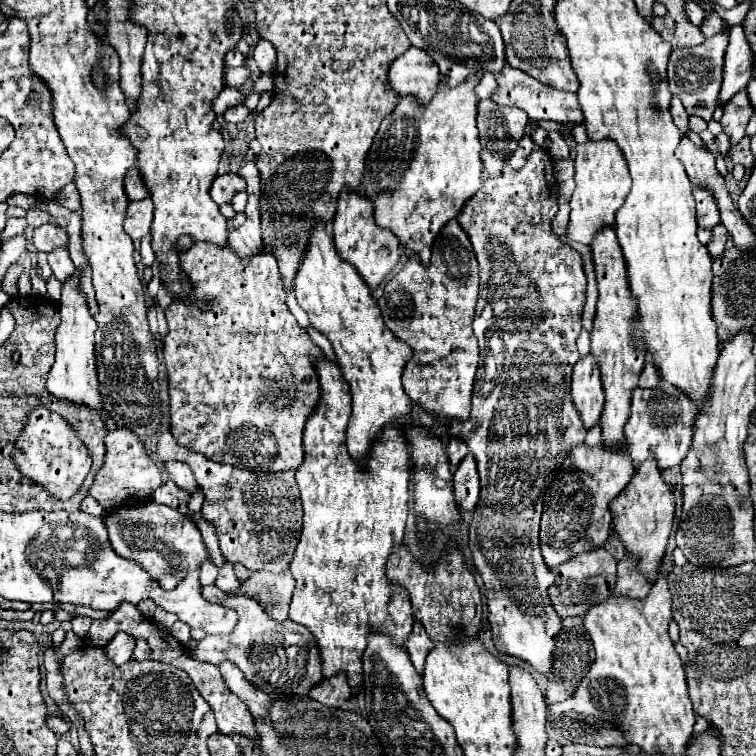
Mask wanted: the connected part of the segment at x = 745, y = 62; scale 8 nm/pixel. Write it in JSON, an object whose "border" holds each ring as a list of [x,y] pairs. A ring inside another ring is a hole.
{"border":[[[734,25],[730,29],[730,45],[724,55],[724,79],[718,93],[720,107],[724,107],[740,89],[746,87],[746,81],[752,77],[752,63],[754,57],[744,31],[740,25]]]}

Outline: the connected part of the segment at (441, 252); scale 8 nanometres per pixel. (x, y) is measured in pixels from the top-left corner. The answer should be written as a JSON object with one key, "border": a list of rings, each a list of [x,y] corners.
{"border":[[[458,221],[446,223],[446,227],[436,237],[432,249],[432,261],[428,267],[420,265],[418,257],[412,255],[404,265],[404,269],[392,281],[386,283],[384,295],[378,299],[378,307],[382,311],[386,327],[396,337],[406,341],[406,345],[410,345],[414,353],[402,377],[406,395],[426,413],[442,417],[444,423],[450,423],[454,419],[466,421],[470,417],[472,383],[478,369],[478,341],[472,331],[476,299],[478,299],[478,261],[474,257],[474,249],[470,245],[470,239],[466,237],[466,231],[458,225]]]}

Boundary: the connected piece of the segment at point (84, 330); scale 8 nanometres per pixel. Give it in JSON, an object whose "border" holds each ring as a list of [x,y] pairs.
{"border":[[[78,271],[74,277],[70,277],[62,285],[62,297],[58,301],[58,311],[62,317],[62,323],[56,331],[56,363],[48,373],[46,389],[54,397],[62,401],[70,401],[76,405],[84,405],[96,413],[102,413],[102,395],[98,385],[98,373],[96,373],[96,357],[94,357],[94,331],[96,321],[88,313],[88,305],[84,295],[80,293],[80,275]]]}

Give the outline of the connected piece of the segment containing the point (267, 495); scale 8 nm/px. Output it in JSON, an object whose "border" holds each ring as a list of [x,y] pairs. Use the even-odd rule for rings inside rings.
{"border":[[[170,431],[160,433],[158,445],[156,445],[156,457],[158,461],[182,461],[190,465],[200,489],[204,491],[204,505],[202,505],[202,517],[216,529],[218,543],[222,555],[230,563],[242,563],[250,571],[272,571],[272,573],[282,573],[288,569],[292,555],[296,551],[300,531],[302,531],[302,503],[300,503],[300,491],[294,481],[294,469],[274,473],[274,471],[246,471],[238,469],[226,463],[216,463],[204,457],[202,453],[188,451],[186,447],[178,445],[172,437]]]}

